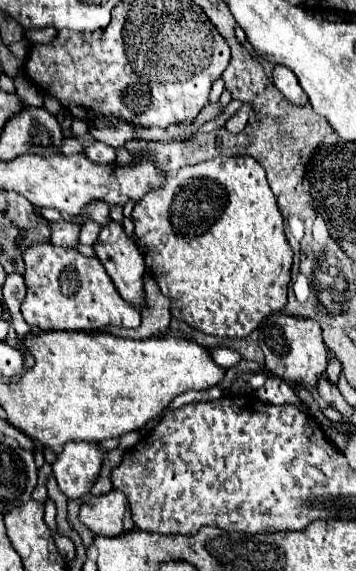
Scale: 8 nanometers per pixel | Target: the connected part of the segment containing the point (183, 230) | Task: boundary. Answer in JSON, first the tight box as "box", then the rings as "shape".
{"box":[132,157,292,337],"shape":[[[216,157],[198,165],[182,167],[176,175],[168,175],[166,183],[158,191],[150,191],[148,195],[142,197],[142,201],[134,207],[132,219],[136,225],[136,237],[138,237],[138,249],[146,261],[146,269],[156,277],[160,291],[170,299],[170,309],[172,317],[186,321],[190,327],[196,327],[208,335],[216,337],[246,337],[252,333],[258,323],[274,313],[282,311],[286,305],[286,293],[288,293],[288,283],[290,283],[290,267],[292,267],[292,249],[286,241],[284,235],[284,217],[280,213],[278,201],[266,181],[266,171],[262,165],[252,159],[252,157]]]}

